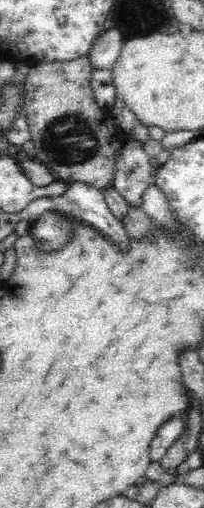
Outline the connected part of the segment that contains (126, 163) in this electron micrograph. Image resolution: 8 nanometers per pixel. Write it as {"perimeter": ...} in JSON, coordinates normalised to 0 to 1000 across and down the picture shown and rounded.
{"perimeter":[[[647,268],[613,274],[569,313],[549,366],[613,390],[632,406],[691,406],[730,354],[760,343],[740,311]]]}

